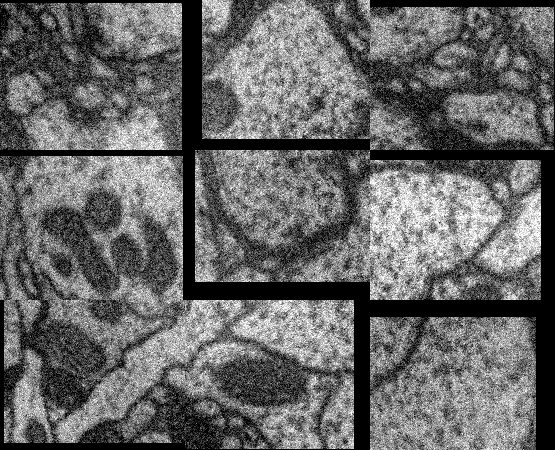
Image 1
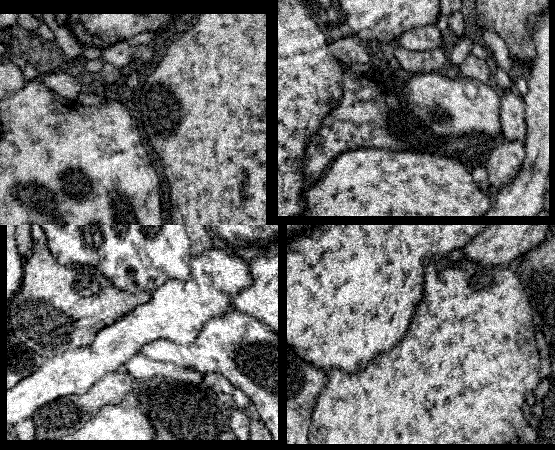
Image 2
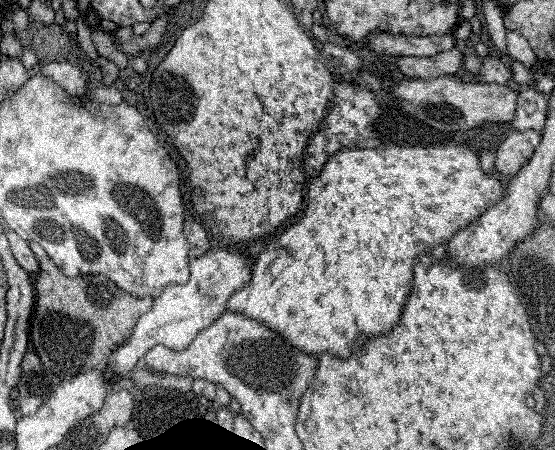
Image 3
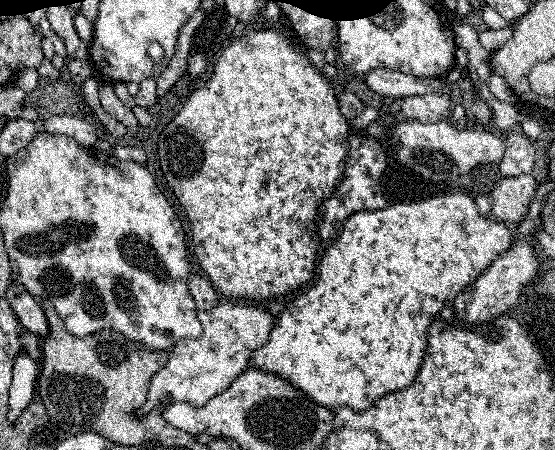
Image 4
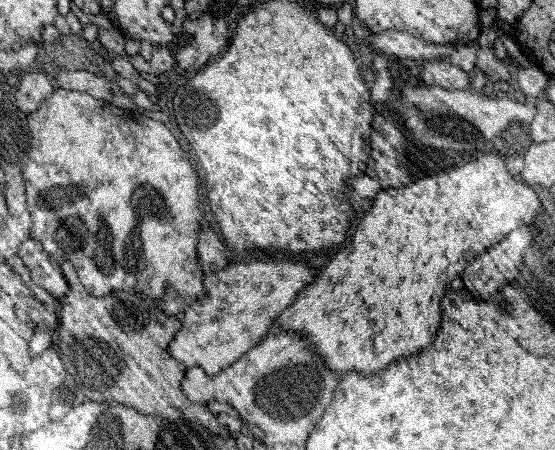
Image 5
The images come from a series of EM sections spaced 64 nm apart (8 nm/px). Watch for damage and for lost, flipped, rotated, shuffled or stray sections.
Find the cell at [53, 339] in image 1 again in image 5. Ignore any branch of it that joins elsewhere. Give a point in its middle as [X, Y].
[120, 350]

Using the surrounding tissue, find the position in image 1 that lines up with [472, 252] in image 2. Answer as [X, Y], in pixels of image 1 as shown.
[476, 267]

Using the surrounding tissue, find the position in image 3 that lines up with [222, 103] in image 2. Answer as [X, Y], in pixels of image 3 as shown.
[234, 89]

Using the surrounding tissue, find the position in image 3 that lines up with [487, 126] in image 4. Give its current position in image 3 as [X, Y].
[498, 82]

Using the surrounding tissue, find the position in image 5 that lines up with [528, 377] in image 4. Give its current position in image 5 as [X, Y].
[542, 346]

